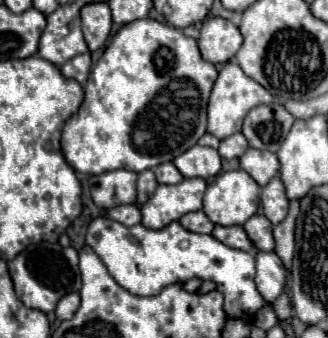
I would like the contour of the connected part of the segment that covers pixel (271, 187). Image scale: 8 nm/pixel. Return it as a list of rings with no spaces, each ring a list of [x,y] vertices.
[[[272,178],[272,180],[262,188],[260,200],[262,200],[264,216],[266,216],[272,224],[278,224],[278,222],[282,222],[282,220],[286,218],[286,214],[288,214],[288,198],[286,198],[284,184],[282,184],[280,178]]]

